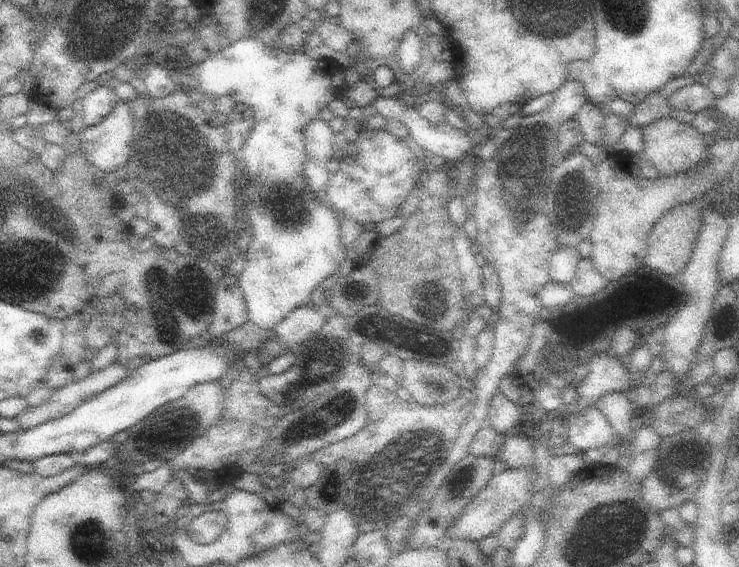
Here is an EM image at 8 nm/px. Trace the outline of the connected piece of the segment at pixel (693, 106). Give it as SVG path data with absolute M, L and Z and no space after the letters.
M695 82L695 84L689 84L673 92L665 104L669 104L673 110L689 110L697 114L707 108L709 110L715 108L715 102L717 102L717 96L713 96L709 86L701 86Z

